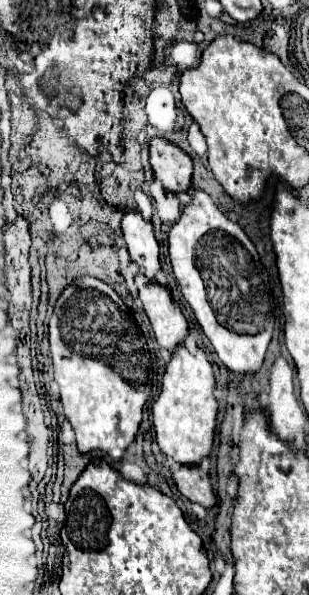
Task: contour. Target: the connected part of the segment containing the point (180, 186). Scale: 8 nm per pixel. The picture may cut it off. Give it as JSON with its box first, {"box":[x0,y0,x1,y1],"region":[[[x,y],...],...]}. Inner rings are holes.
{"box":[150,139,192,193],"region":[[[166,139],[150,141],[150,165],[154,177],[170,193],[186,193],[192,185],[192,159]]]}

